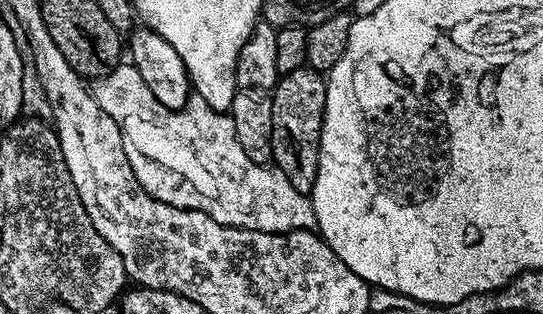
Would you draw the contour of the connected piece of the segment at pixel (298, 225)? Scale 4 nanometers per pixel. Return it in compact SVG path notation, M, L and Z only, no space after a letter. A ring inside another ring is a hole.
M128 61L121 62L104 78L95 80L94 94L98 105L106 109L110 117L114 117L122 133L122 145L126 149L130 169L134 169L134 177L138 177L142 189L146 189L146 193L158 201L182 209L201 211L222 225L247 231L283 235L285 231L315 228L316 214L311 198L298 193L298 189L286 181L286 173L276 166L255 163L246 157L246 153L242 153L231 114L211 111L198 97L189 98L187 105L180 111L166 109L166 105L162 105L162 101L158 101L158 97L146 89L142 73L138 73L138 69Z

